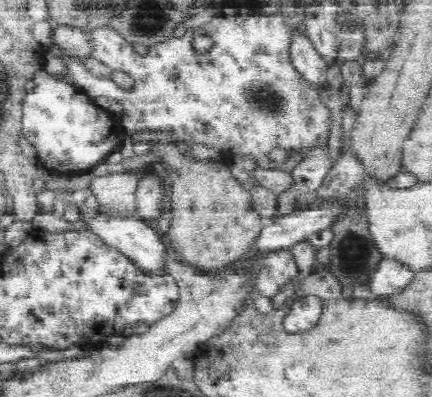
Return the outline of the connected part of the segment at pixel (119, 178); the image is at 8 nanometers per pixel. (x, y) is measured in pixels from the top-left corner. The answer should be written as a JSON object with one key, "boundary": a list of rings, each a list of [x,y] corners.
{"boundary":[[[133,171],[95,175],[91,179],[91,188],[96,195],[99,206],[120,215],[136,216],[136,175]]]}

